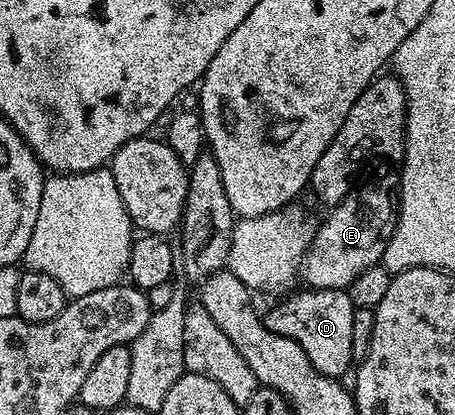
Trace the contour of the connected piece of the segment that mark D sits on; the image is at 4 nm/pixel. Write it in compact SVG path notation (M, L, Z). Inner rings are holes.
M304 289L303 294L295 294L285 299L279 306L273 306L269 311L264 311L263 321L267 329L279 336L287 336L287 340L295 340L307 352L307 360L323 376L340 379L343 372L354 365L351 352L351 320L355 309L355 301L349 295L348 289L343 290L315 290Z

